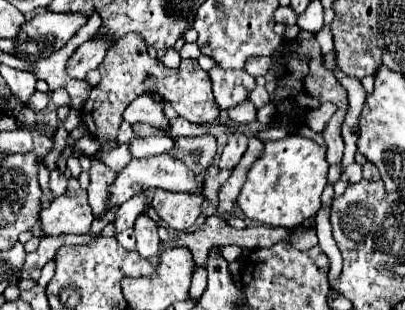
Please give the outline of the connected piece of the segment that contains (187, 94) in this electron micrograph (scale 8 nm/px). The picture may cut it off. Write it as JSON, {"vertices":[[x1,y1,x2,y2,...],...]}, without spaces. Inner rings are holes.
{"vertices":[[135,33,125,35,107,51,103,63,99,65,99,73,101,81,89,93,89,99,81,109,81,121,89,133,103,143,105,151,115,147,115,137,123,121,121,115,131,99,145,93,145,85,153,85,155,91,161,93,163,101,169,101,175,111,191,123,213,123,221,111,211,93,209,75,199,67,195,59,185,59,181,61,179,69,169,69,159,59,147,55,145,43]]}

